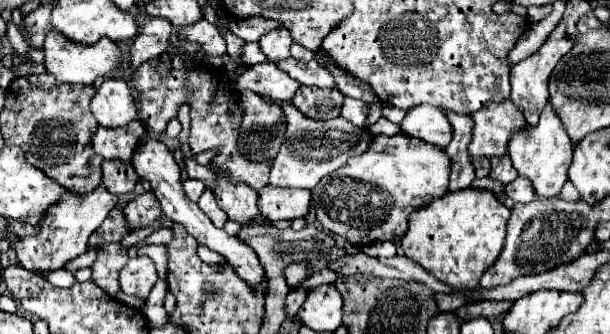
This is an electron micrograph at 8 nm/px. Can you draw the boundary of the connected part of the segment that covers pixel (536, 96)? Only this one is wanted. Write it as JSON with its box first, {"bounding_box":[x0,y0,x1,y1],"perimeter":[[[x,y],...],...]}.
{"bounding_box":[510,22,576,126],"perimeter":[[[560,22],[556,26],[556,30],[548,36],[548,40],[542,44],[542,48],[536,54],[532,54],[530,58],[526,58],[526,60],[512,66],[512,74],[510,74],[512,94],[510,94],[510,100],[520,108],[520,112],[524,114],[524,118],[526,118],[526,122],[530,126],[536,126],[538,116],[540,116],[540,112],[544,110],[544,106],[548,102],[548,78],[550,78],[550,72],[556,66],[556,62],[572,48],[574,36],[576,36],[576,32],[566,28],[564,22]]]}

